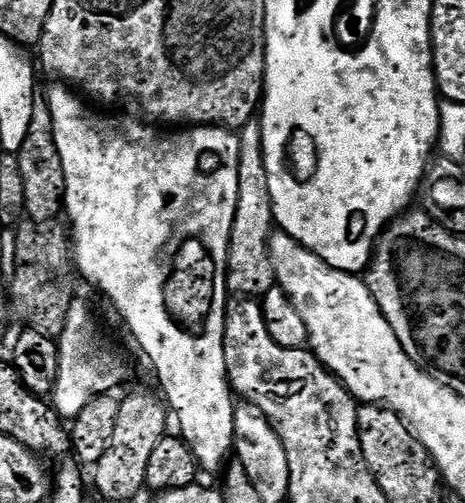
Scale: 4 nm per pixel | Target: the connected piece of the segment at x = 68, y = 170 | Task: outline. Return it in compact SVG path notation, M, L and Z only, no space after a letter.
M59 86L46 93L50 106L50 118L54 118L54 142L58 142L58 158L62 158L62 170L66 178L64 191L64 212L66 220L72 223L70 236L74 241L74 268L97 288L116 307L118 315L124 319L126 327L132 331L136 344L148 355L156 376L160 379L159 391L174 417L179 435L190 446L197 465L208 472L219 473L222 465L233 455L236 435L234 434L234 414L236 404L231 384L228 383L226 354L224 353L224 312L228 309L230 293L228 290L228 243L234 222L234 210L238 206L238 154L242 144L235 131L218 128L215 124L184 126L179 130L164 130L159 136L151 123L132 116L95 116L89 105L71 87Z

